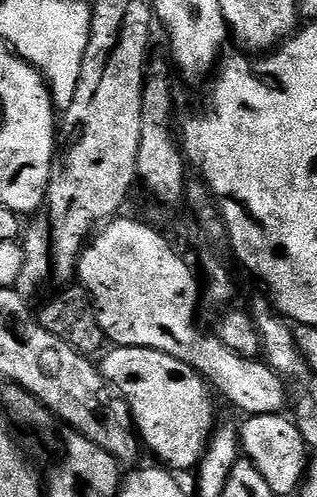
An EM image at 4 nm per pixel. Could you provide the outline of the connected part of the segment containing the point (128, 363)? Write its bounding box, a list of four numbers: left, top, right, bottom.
[100,346,216,472]

